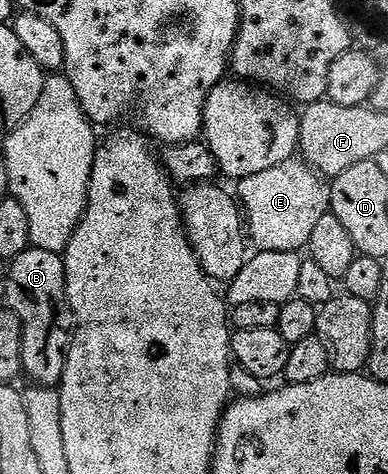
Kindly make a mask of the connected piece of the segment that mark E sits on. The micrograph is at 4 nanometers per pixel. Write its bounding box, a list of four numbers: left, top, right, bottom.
[238,158,332,254]

